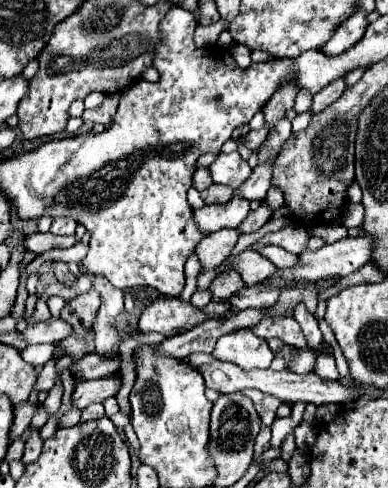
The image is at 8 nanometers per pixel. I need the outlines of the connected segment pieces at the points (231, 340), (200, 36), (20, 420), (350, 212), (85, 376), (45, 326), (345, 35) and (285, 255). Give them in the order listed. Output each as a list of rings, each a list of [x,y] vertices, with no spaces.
[[[244,328],[232,334],[224,334],[216,342],[214,358],[232,362],[244,370],[252,370],[252,368],[270,368],[274,354],[264,338],[258,338],[250,328]]]
[[[219,20],[208,26],[198,25],[195,29],[193,40],[198,47],[214,45],[221,32],[226,30],[223,20]]]
[[[22,402],[22,404],[18,404],[18,406],[14,408],[14,424],[12,424],[12,434],[10,434],[12,440],[20,438],[20,434],[30,426],[30,420],[32,420],[34,412],[38,410],[38,406],[40,406],[38,402],[36,402],[36,404]]]
[[[348,204],[346,216],[344,216],[344,226],[358,228],[358,226],[362,226],[362,220],[364,220],[364,206],[362,204]]]
[[[86,354],[84,358],[80,358],[74,366],[72,366],[72,376],[76,380],[96,380],[96,378],[104,378],[108,374],[112,374],[112,370],[116,370],[116,366],[120,366],[120,362],[104,362],[104,358],[98,358],[98,354]]]
[[[52,316],[46,322],[34,322],[24,330],[24,338],[28,338],[28,344],[40,344],[50,342],[58,344],[62,338],[68,338],[72,334],[72,326],[66,324],[60,316]]]
[[[358,10],[354,12],[346,22],[342,22],[336,30],[336,34],[328,40],[324,46],[324,54],[342,54],[342,50],[348,50],[348,46],[354,46],[366,32],[366,12]]]
[[[272,244],[260,248],[260,254],[266,256],[272,264],[276,264],[276,268],[288,268],[288,266],[296,264],[296,258],[298,258],[296,254],[290,254],[290,252],[286,252],[284,248],[272,246]]]

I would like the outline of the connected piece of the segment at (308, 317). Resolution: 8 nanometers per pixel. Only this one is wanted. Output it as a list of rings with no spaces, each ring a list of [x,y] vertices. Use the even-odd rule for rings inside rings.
[[[302,302],[294,308],[294,320],[300,324],[308,346],[312,350],[316,350],[316,352],[324,350],[324,338],[322,338],[322,332],[318,328],[318,322],[316,322],[316,318],[308,312],[308,308]]]

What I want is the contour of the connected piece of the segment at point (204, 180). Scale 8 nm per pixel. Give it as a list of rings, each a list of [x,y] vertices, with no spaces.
[[[198,168],[196,172],[194,172],[194,188],[196,190],[204,190],[204,188],[208,188],[210,184],[212,184],[212,176],[208,174],[208,168]]]

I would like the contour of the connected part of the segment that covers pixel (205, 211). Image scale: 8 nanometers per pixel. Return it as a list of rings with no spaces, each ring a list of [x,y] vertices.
[[[234,194],[224,206],[204,206],[194,210],[194,222],[200,232],[210,234],[222,228],[236,228],[250,212],[250,200]]]

